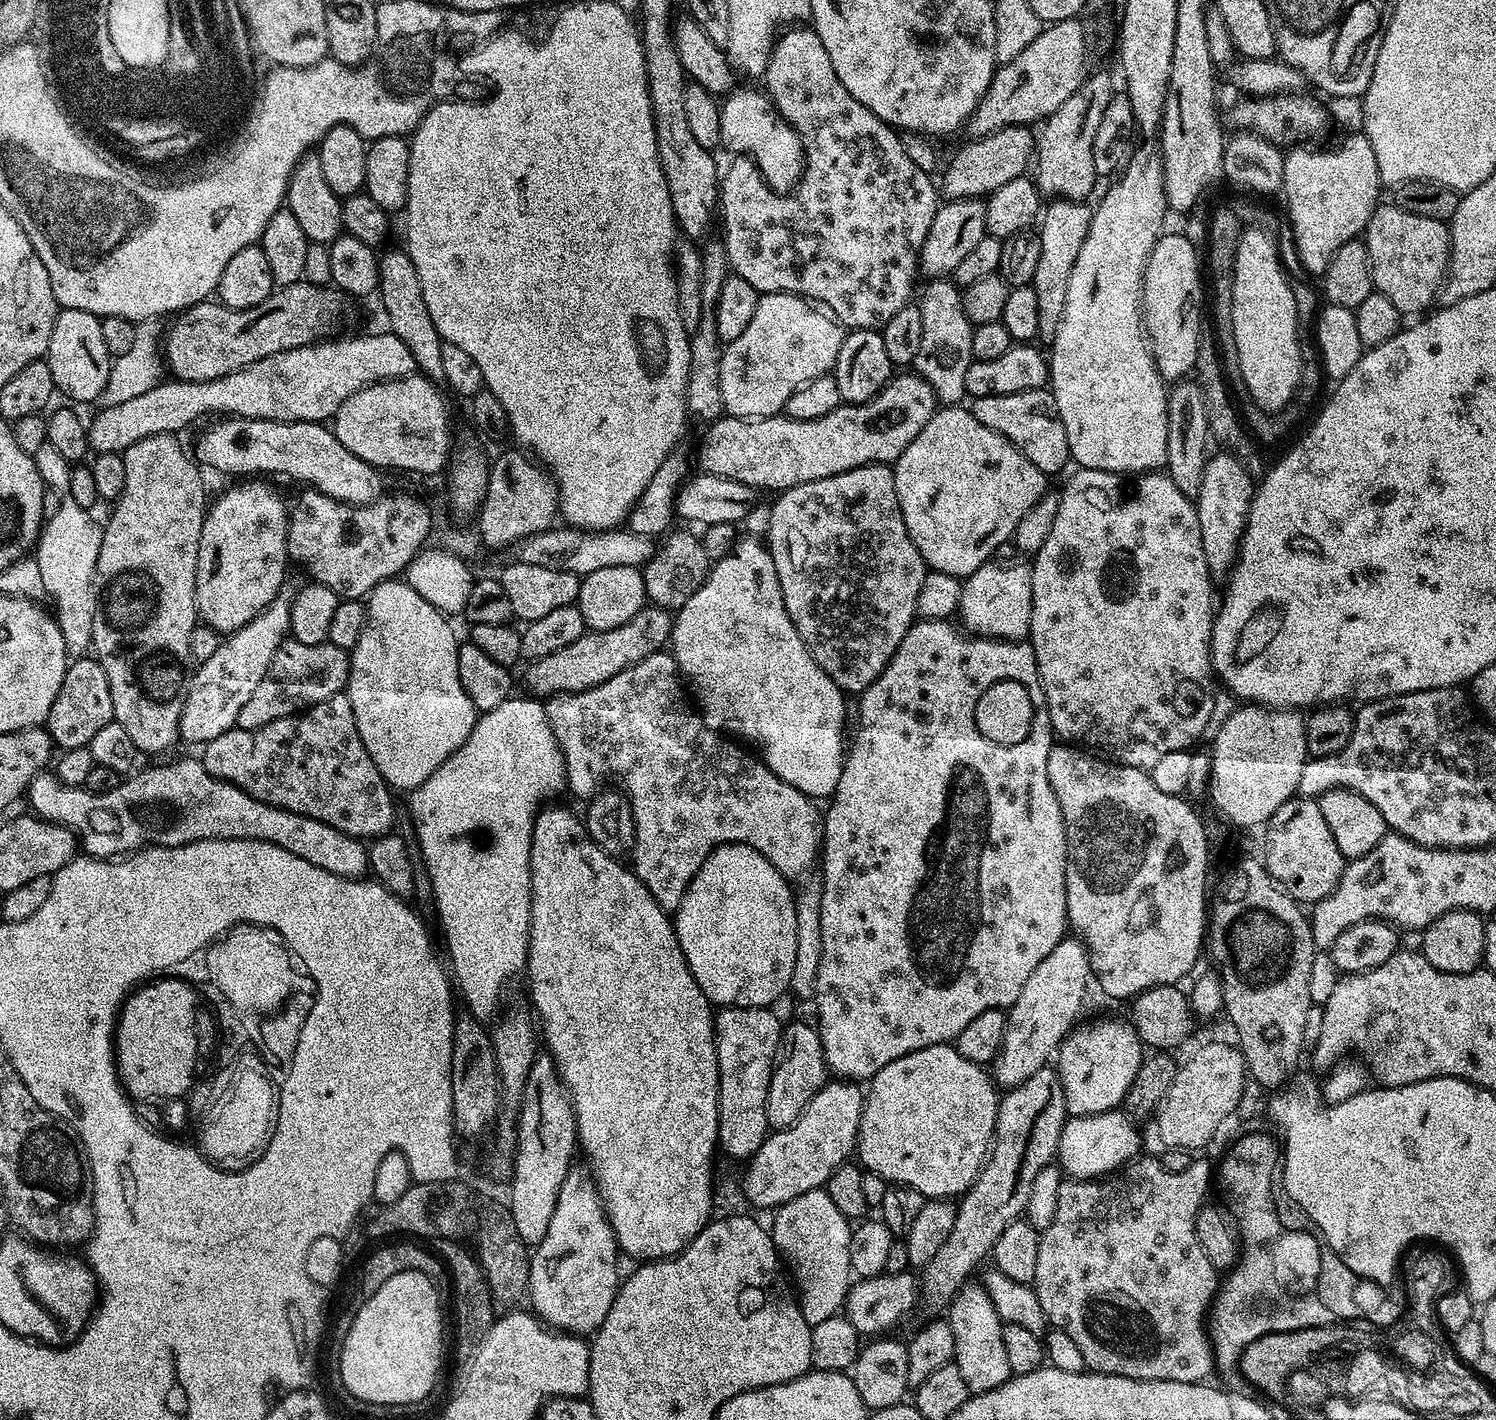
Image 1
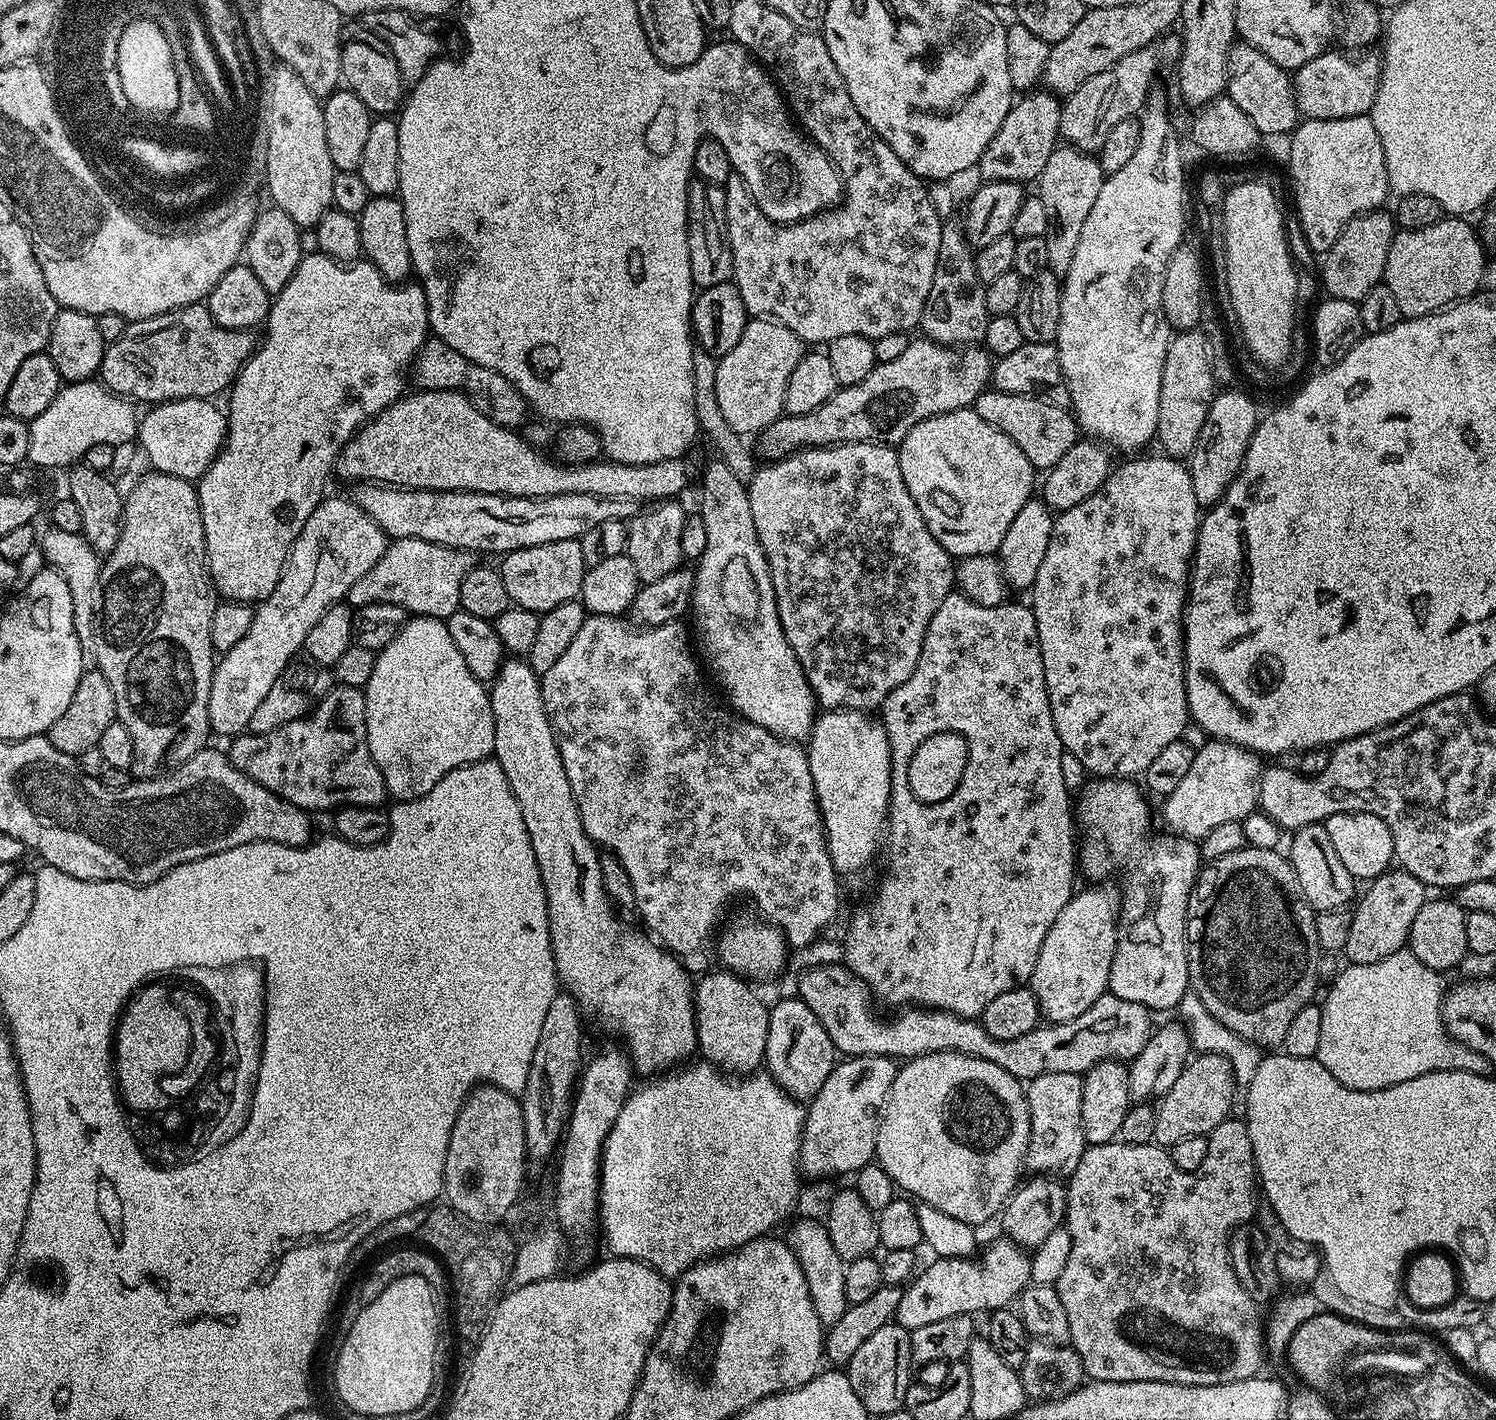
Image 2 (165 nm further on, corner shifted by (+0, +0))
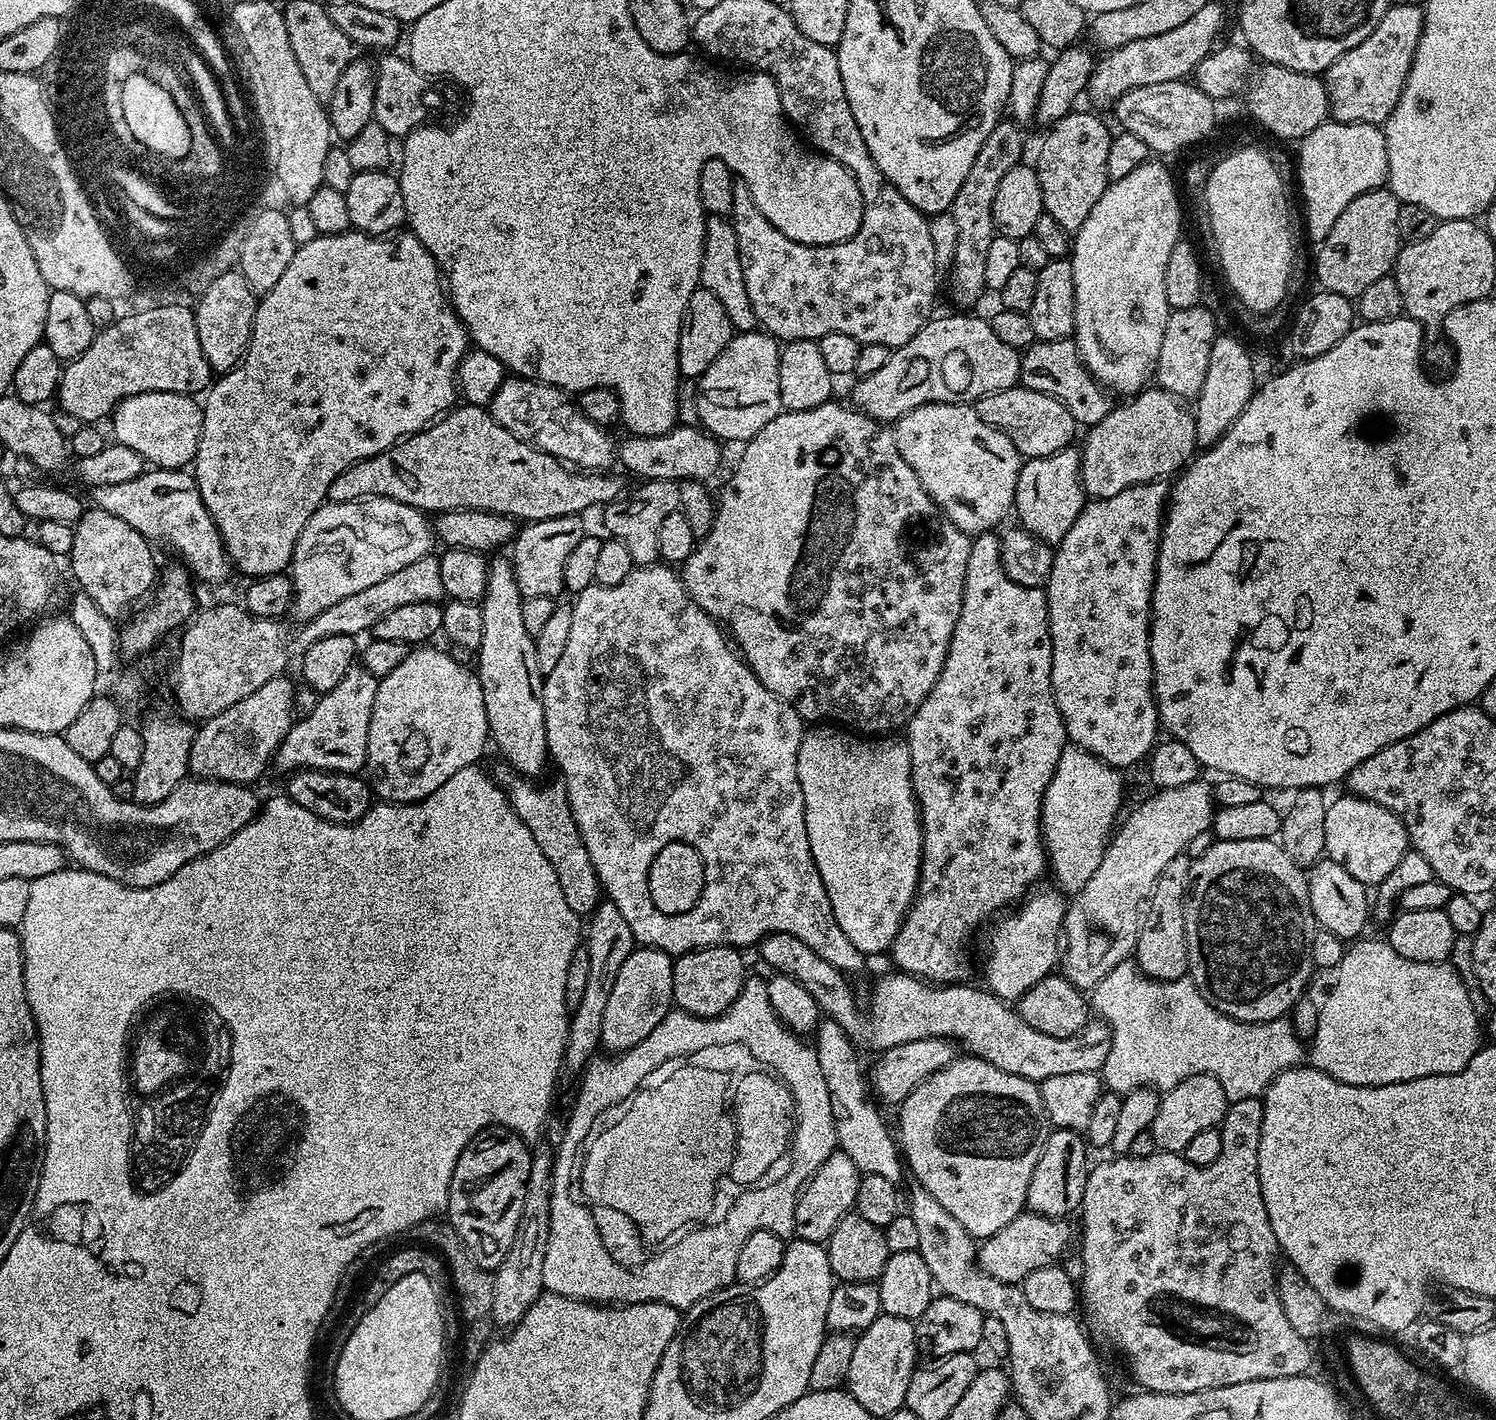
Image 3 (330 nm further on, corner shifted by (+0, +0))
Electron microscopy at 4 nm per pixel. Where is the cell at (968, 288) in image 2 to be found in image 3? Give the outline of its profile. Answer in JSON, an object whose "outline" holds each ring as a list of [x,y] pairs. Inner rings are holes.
{"outline":[[[1002,118],[994,126],[994,130],[990,130],[990,134],[986,137],[986,142],[982,142],[982,150],[978,150],[978,158],[974,158],[974,166],[970,166],[970,174],[966,174],[966,182],[962,182],[962,186],[958,190],[958,194],[954,197],[954,202],[950,209],[950,213],[957,223],[957,245],[954,246],[953,256],[950,261],[952,273],[948,276],[950,284],[948,292],[952,295],[952,300],[957,304],[957,309],[972,310],[976,303],[980,300],[980,295],[985,295],[984,279],[986,278],[986,253],[990,242],[997,236],[996,223],[994,222],[994,194],[998,194],[998,185],[1002,182],[1006,170],[1014,170],[1014,166],[1021,163],[1024,152],[1024,136],[1021,125],[1017,124],[1011,118]]]}

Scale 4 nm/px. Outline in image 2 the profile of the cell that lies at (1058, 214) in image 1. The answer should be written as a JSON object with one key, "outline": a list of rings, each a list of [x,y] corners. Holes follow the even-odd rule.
{"outline":[[[1057,146],[1050,154],[1050,159],[1038,177],[1038,195],[1042,206],[1046,206],[1048,219],[1048,233],[1043,236],[1048,255],[1047,271],[1061,278],[1068,275],[1070,262],[1074,262],[1078,238],[1082,235],[1082,222],[1086,222],[1086,217],[1090,215],[1105,179],[1106,174],[1095,155],[1071,146]]]}

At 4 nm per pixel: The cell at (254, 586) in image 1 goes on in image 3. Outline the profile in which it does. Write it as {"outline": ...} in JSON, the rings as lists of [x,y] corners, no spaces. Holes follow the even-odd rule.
{"outline":[[[349,230],[337,236],[318,234],[314,242],[299,245],[294,258],[290,258],[290,266],[282,270],[282,278],[278,278],[274,290],[259,297],[256,317],[252,323],[252,341],[248,343],[243,360],[232,371],[223,373],[207,389],[203,397],[205,400],[202,400],[204,417],[194,461],[194,475],[202,494],[202,502],[220,532],[231,567],[235,571],[237,568],[238,571],[245,572],[248,578],[284,572],[292,563],[294,546],[301,530],[320,505],[328,500],[330,482],[334,482],[334,478],[341,476],[350,465],[376,456],[379,452],[392,448],[404,437],[427,428],[457,403],[456,371],[469,348],[468,332],[453,310],[452,301],[448,299],[440,267],[436,265],[436,259],[429,254],[426,246],[422,246],[422,242],[418,242],[411,231],[404,230],[385,238]]]}

